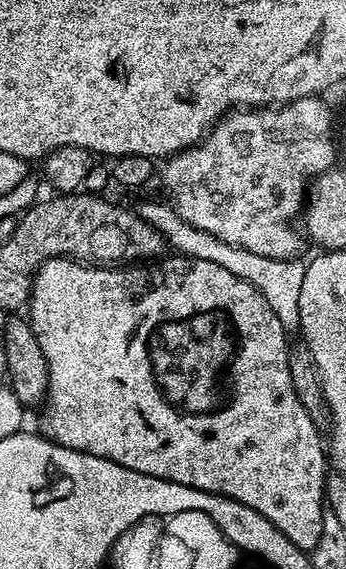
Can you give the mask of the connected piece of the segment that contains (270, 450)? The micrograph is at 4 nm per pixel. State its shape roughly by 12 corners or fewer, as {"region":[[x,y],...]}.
{"region":[[172,255],[46,260],[42,431],[321,537],[289,333]]}

